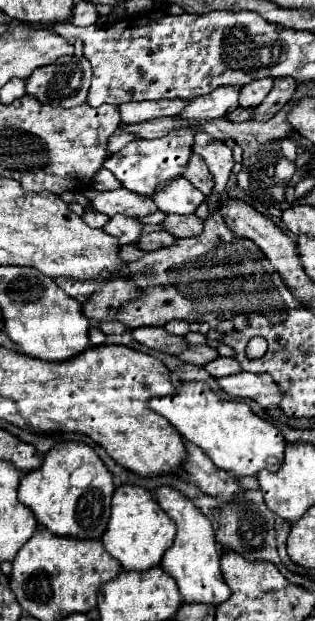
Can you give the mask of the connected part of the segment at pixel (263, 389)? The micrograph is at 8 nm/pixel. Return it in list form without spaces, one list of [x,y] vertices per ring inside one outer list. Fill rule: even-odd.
[[[241,371],[237,375],[217,379],[217,385],[229,397],[233,397],[233,399],[251,399],[251,401],[259,403],[261,407],[279,405],[279,401],[281,401],[281,391],[271,381],[269,375],[255,375],[255,373]]]

